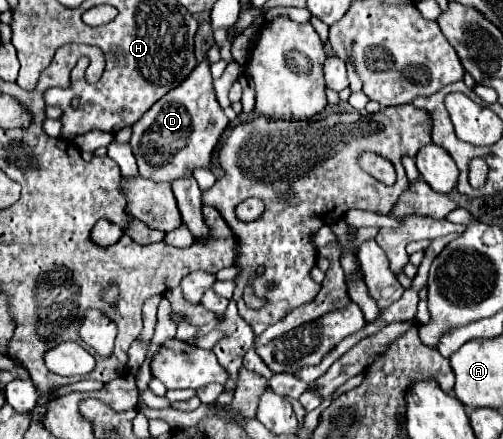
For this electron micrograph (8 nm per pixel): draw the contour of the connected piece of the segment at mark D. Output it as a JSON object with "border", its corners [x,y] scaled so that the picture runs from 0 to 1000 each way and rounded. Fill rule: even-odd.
{"border":[[[404,139],[380,162],[380,175],[372,175],[372,185],[364,185],[364,194],[340,203],[340,212],[332,212],[332,221],[320,221],[264,285],[264,308],[260,308],[256,326],[260,326],[264,353],[276,376],[276,399],[292,403],[308,417],[344,417],[364,403],[384,403],[388,385],[416,385],[423,344],[451,289],[455,289],[455,271],[443,262],[443,248],[435,244],[427,212],[423,212],[423,180],[419,180],[419,162],[416,162],[416,144]]]}

